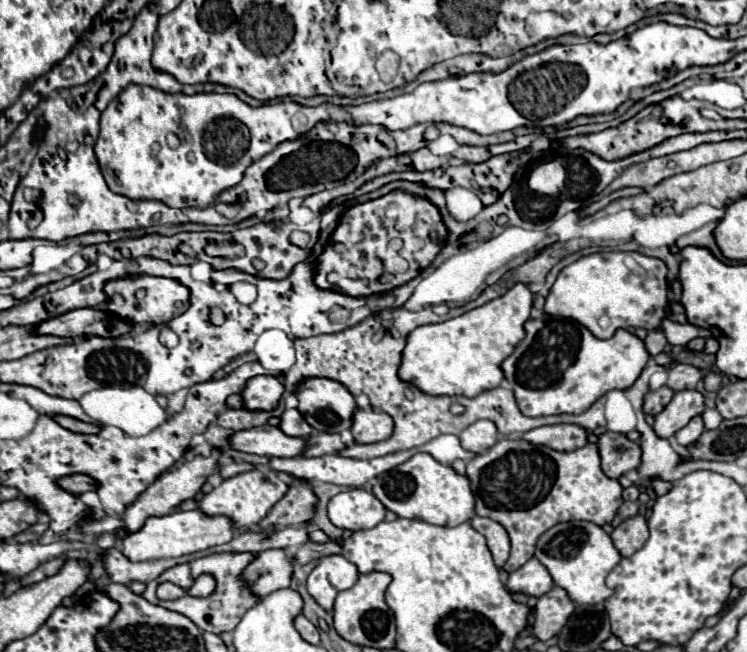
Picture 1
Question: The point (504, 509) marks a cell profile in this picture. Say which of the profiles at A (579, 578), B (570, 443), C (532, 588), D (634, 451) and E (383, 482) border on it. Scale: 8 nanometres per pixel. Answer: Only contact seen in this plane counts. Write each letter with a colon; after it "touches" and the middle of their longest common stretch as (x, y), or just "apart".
A: touches (563, 522)
B: touches (553, 448)
C: touches (521, 566)
D: touches (600, 465)
E: touches (472, 492)

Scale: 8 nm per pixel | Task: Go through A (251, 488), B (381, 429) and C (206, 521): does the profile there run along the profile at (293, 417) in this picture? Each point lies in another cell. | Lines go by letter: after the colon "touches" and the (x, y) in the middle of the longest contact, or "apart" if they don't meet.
A: apart
B: apart
C: apart

